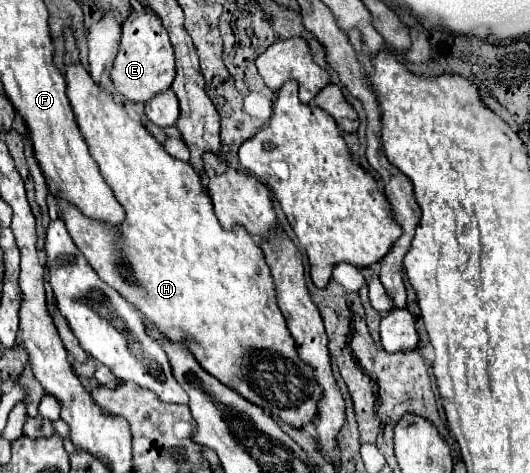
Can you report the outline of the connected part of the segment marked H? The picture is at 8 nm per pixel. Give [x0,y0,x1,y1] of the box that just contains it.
[57,30,321,428]

